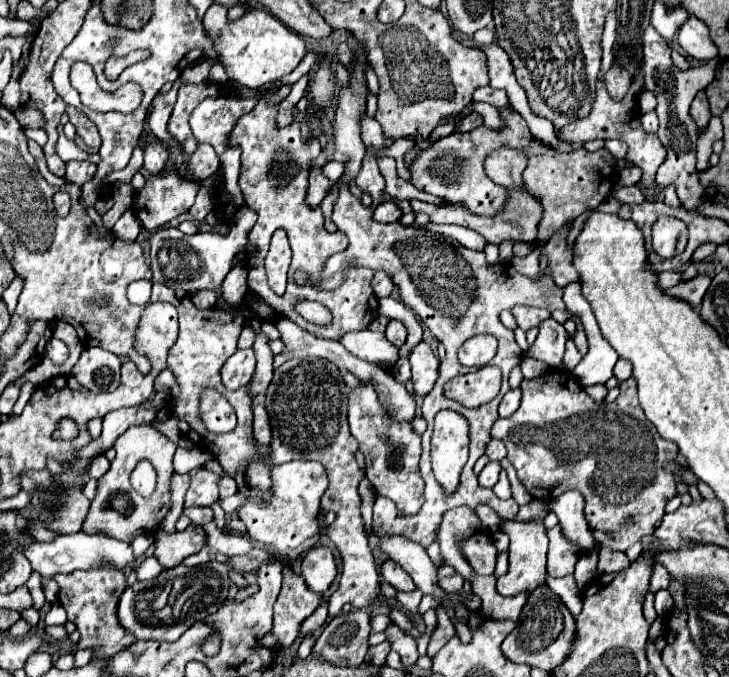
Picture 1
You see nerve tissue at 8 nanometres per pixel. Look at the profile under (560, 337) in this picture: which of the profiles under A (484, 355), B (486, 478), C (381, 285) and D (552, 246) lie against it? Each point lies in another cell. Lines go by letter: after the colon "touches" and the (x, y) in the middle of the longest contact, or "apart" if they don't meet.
A: apart
B: apart
C: apart
D: apart

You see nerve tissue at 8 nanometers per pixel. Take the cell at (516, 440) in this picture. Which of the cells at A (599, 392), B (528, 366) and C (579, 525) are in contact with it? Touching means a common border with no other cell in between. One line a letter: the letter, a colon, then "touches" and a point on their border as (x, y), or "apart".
A: touches (590, 398)
B: touches (538, 376)
C: touches (581, 496)

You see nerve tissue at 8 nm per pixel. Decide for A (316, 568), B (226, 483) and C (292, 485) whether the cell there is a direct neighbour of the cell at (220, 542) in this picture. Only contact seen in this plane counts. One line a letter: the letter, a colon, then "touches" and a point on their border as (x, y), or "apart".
A: apart
B: apart
C: touches (250, 537)

